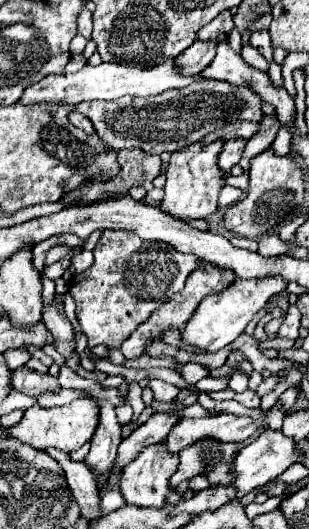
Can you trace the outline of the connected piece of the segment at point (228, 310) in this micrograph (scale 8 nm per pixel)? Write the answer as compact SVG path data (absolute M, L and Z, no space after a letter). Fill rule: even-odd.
M266 277L266 279L236 279L232 287L228 287L222 295L208 295L198 305L198 309L188 319L184 331L180 333L182 343L196 347L202 353L216 353L218 349L232 343L246 325L254 319L254 315L264 307L264 303L274 295L286 289L286 281L282 277Z

